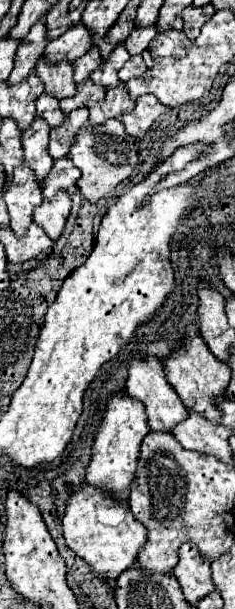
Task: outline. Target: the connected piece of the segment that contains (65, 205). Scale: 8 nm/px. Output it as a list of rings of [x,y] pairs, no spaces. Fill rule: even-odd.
[[[59,191],[55,197],[43,199],[43,203],[33,211],[33,219],[55,241],[61,237],[69,211],[71,211],[71,195],[65,191]]]

